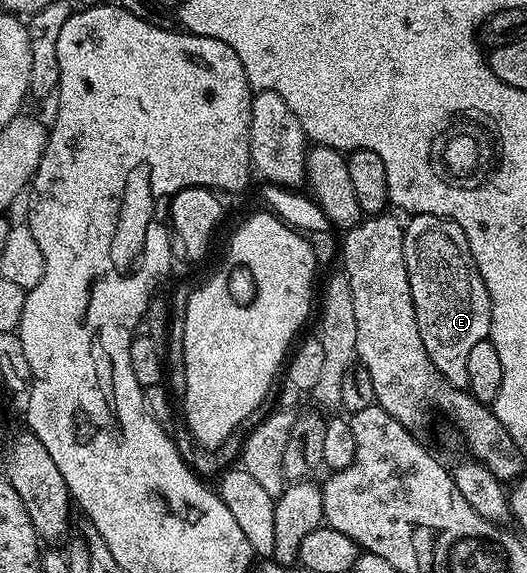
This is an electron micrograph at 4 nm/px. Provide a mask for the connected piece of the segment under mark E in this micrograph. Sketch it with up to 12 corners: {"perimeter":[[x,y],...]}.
{"perimeter":[[413,214],[403,251],[421,344],[469,384],[491,297],[453,220]]}

